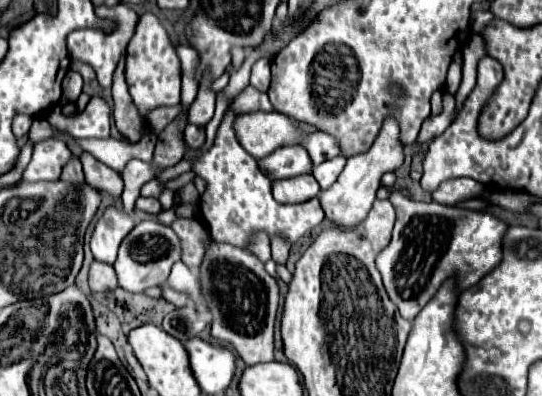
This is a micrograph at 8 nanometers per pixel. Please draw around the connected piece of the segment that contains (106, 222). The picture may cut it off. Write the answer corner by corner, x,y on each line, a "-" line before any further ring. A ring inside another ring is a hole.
109,206
105,214
99,218
95,232
91,236
91,252
95,260
113,264
117,258
117,248
121,240
129,234
129,230
135,226
135,220
125,214
123,210
117,210
115,206

